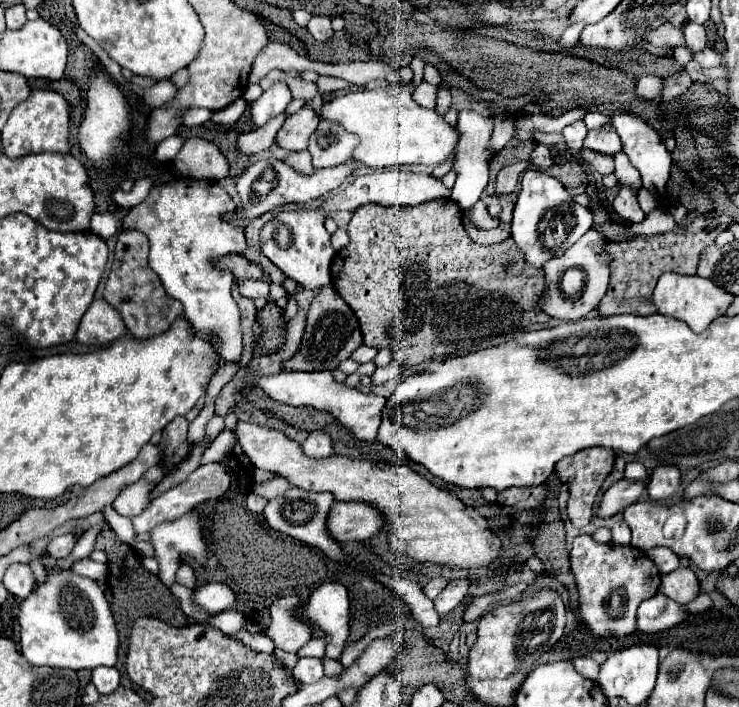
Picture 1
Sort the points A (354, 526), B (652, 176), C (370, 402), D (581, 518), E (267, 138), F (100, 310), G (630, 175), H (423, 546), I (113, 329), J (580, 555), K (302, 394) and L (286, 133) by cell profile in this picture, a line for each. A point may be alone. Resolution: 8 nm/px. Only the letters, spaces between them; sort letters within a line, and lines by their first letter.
A
B
C K
D
E
F I
G
H
J
L

